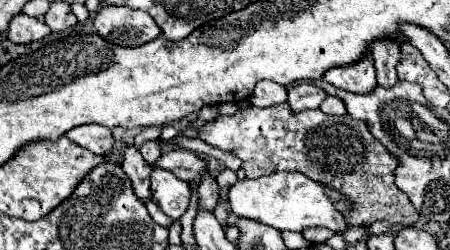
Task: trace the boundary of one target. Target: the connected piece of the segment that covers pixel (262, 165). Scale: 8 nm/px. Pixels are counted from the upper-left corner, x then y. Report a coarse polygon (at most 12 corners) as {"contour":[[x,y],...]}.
{"contour":[[288,103],[188,137],[248,179],[300,171],[350,197],[350,225],[414,225],[396,157],[350,115]]}

